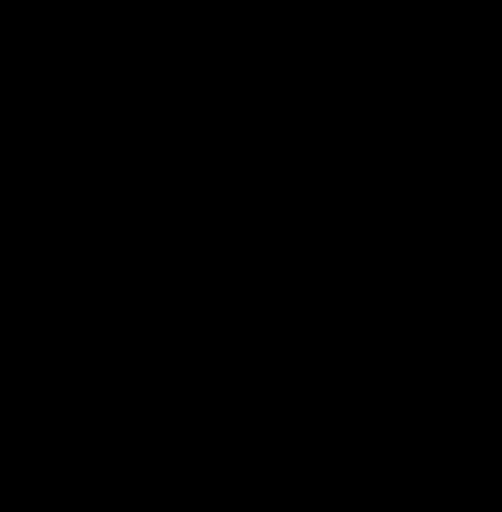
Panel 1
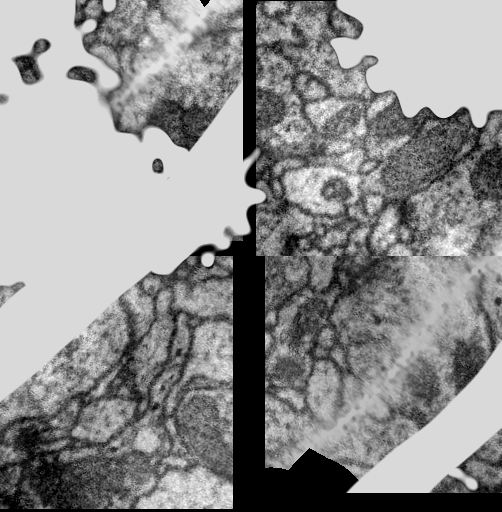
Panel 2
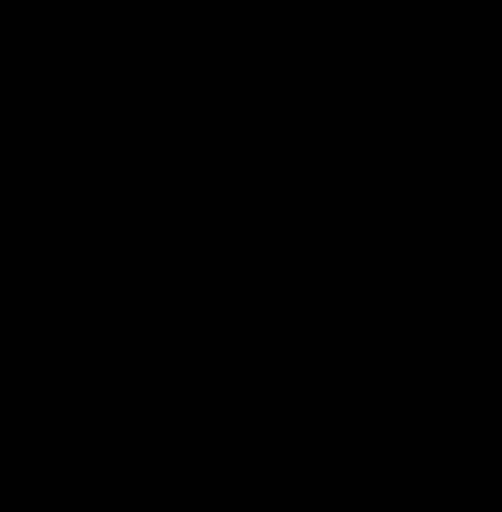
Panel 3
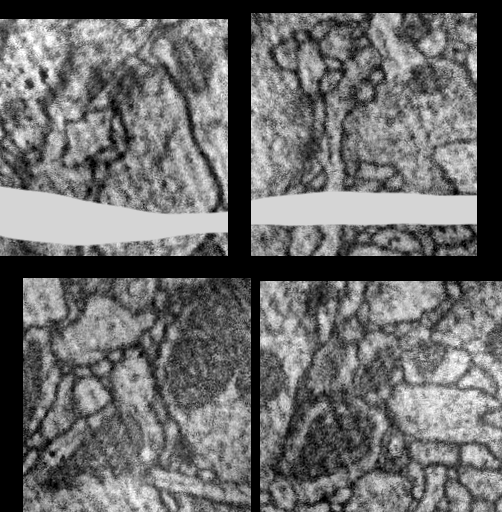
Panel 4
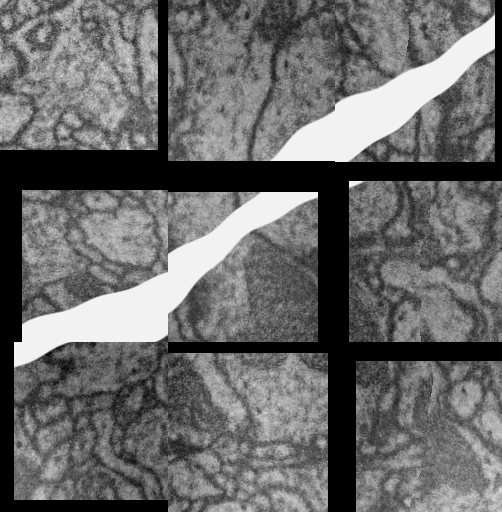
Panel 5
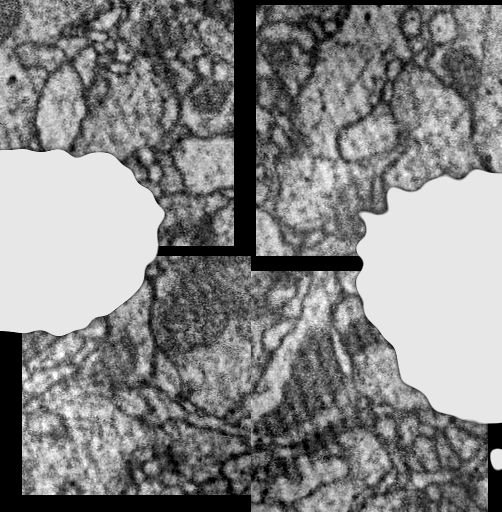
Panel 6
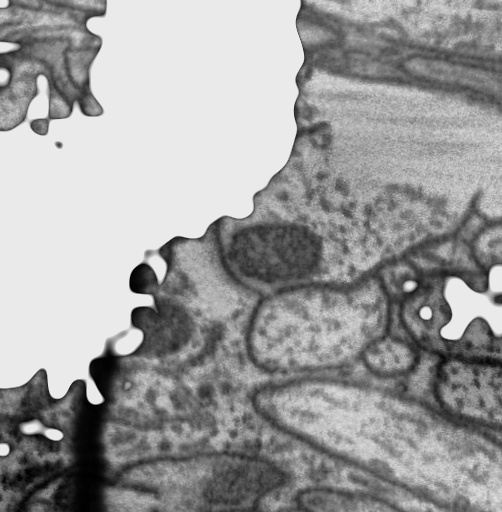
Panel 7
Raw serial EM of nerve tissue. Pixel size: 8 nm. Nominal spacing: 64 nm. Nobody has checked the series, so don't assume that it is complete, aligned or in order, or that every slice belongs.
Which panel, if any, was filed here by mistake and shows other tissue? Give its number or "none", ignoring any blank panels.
7

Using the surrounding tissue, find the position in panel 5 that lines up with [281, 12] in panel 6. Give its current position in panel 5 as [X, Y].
[460, 2]

